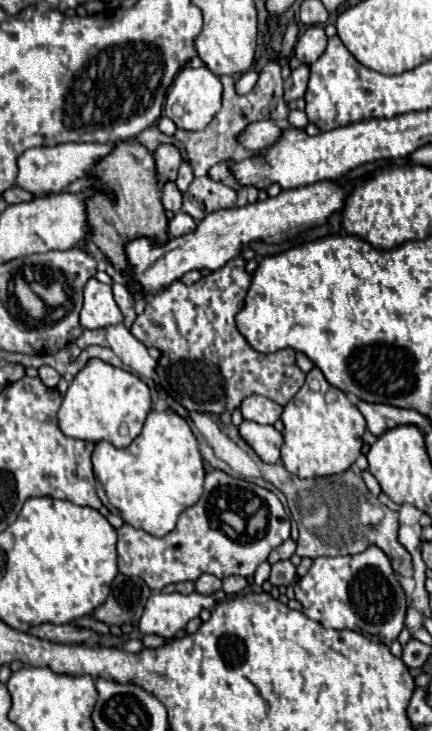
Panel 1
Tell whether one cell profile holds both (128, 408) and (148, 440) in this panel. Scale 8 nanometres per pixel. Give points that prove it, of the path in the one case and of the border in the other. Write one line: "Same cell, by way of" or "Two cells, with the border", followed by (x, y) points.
Two cells, with the border (95, 443), (100, 442), (100, 440), (107, 440), (116, 448), (129, 446), (132, 440), (140, 435), (144, 422), (150, 410), (153, 409)

